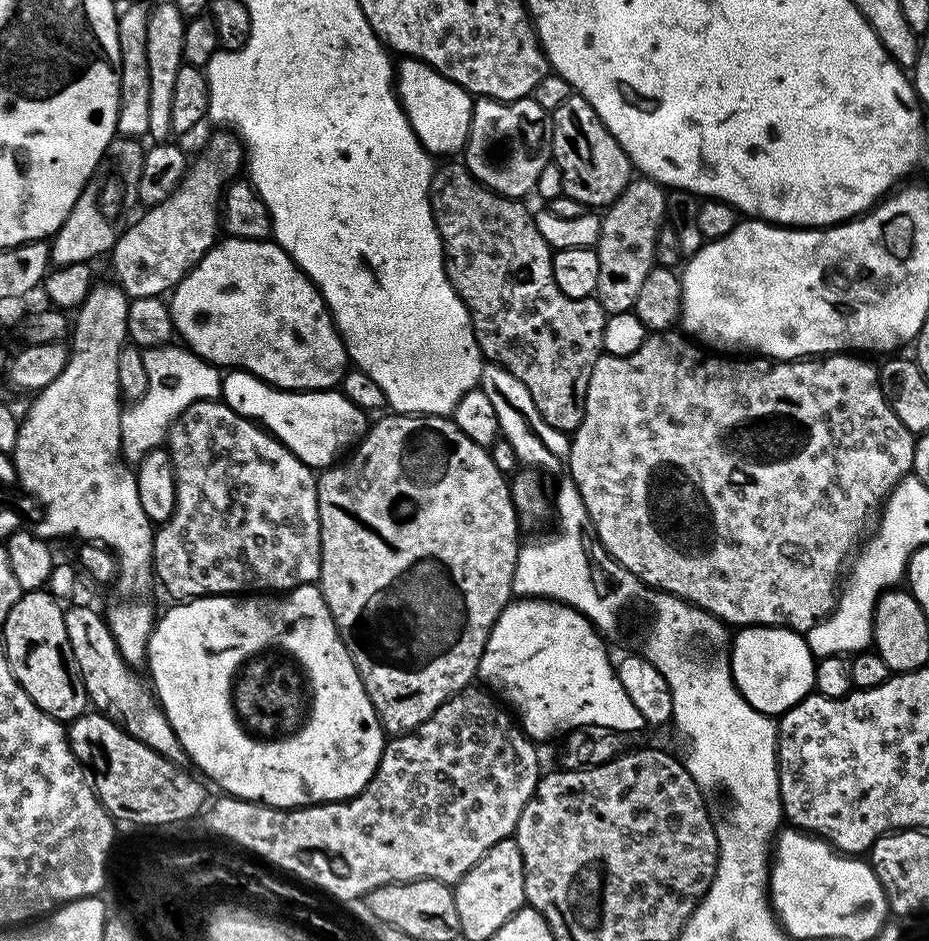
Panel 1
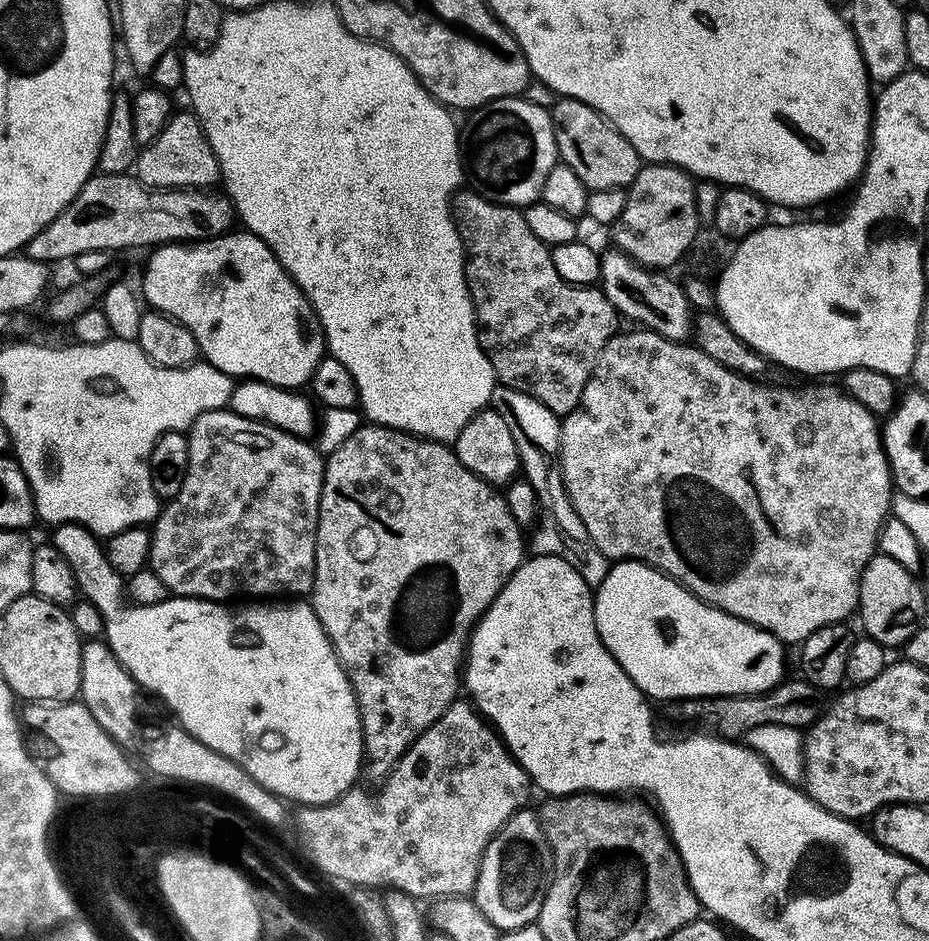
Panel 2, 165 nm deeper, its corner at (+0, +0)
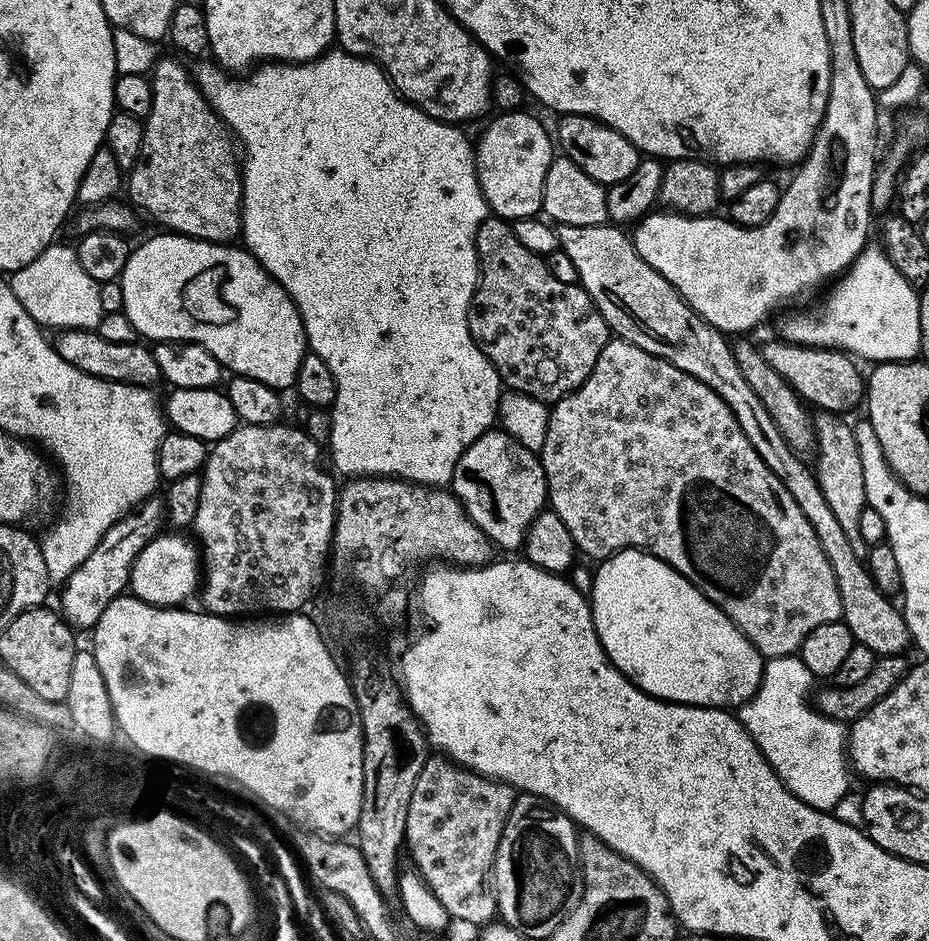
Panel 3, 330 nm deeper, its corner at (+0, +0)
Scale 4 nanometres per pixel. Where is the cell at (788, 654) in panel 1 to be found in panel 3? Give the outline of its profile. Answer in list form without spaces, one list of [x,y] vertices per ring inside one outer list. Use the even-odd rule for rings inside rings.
[[[624,548],[620,552],[614,552],[607,560],[599,565],[596,577],[592,580],[592,592],[590,591],[590,603],[592,606],[592,621],[596,627],[596,633],[600,639],[600,645],[604,648],[609,660],[628,677],[632,683],[637,684],[644,692],[651,696],[657,696],[660,700],[670,700],[674,704],[698,704],[713,708],[725,706],[739,706],[746,703],[760,687],[760,680],[766,671],[765,657],[740,633],[736,623],[720,609],[719,604],[708,600],[697,588],[682,574],[673,570],[667,562],[651,556],[648,552],[642,552],[638,548]]]

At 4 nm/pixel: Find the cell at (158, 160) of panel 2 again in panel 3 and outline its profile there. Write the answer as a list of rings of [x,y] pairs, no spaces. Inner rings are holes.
[[[157,59],[151,73],[150,79],[152,82],[152,108],[149,110],[146,119],[144,120],[144,137],[142,138],[142,150],[138,162],[127,173],[126,176],[126,196],[133,205],[141,213],[144,212],[152,220],[157,220],[161,224],[161,229],[167,230],[172,234],[181,236],[193,236],[195,240],[209,240],[212,244],[227,244],[235,241],[241,235],[240,230],[240,207],[242,206],[242,198],[244,197],[244,181],[242,179],[242,164],[238,159],[238,152],[232,149],[234,145],[233,137],[230,135],[229,129],[226,127],[220,115],[208,105],[208,100],[200,93],[200,88],[196,84],[193,73],[188,72],[176,60]]]

